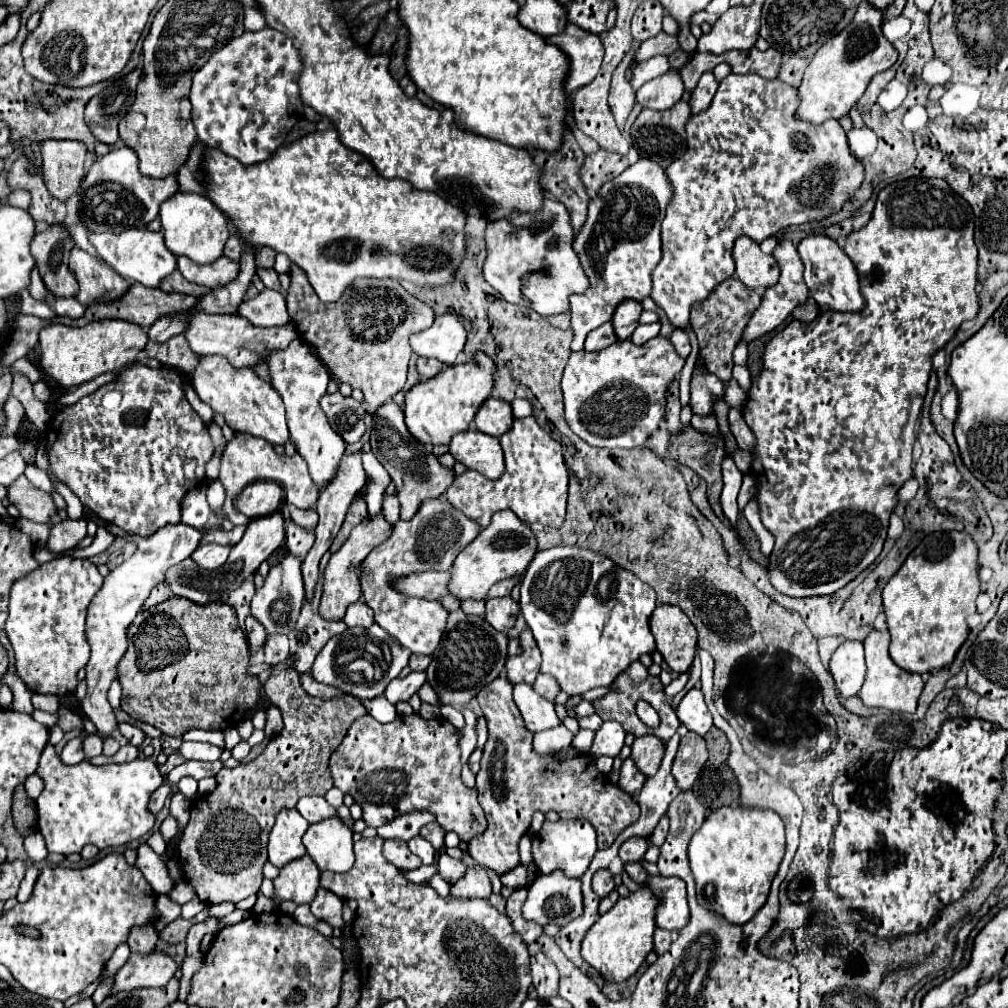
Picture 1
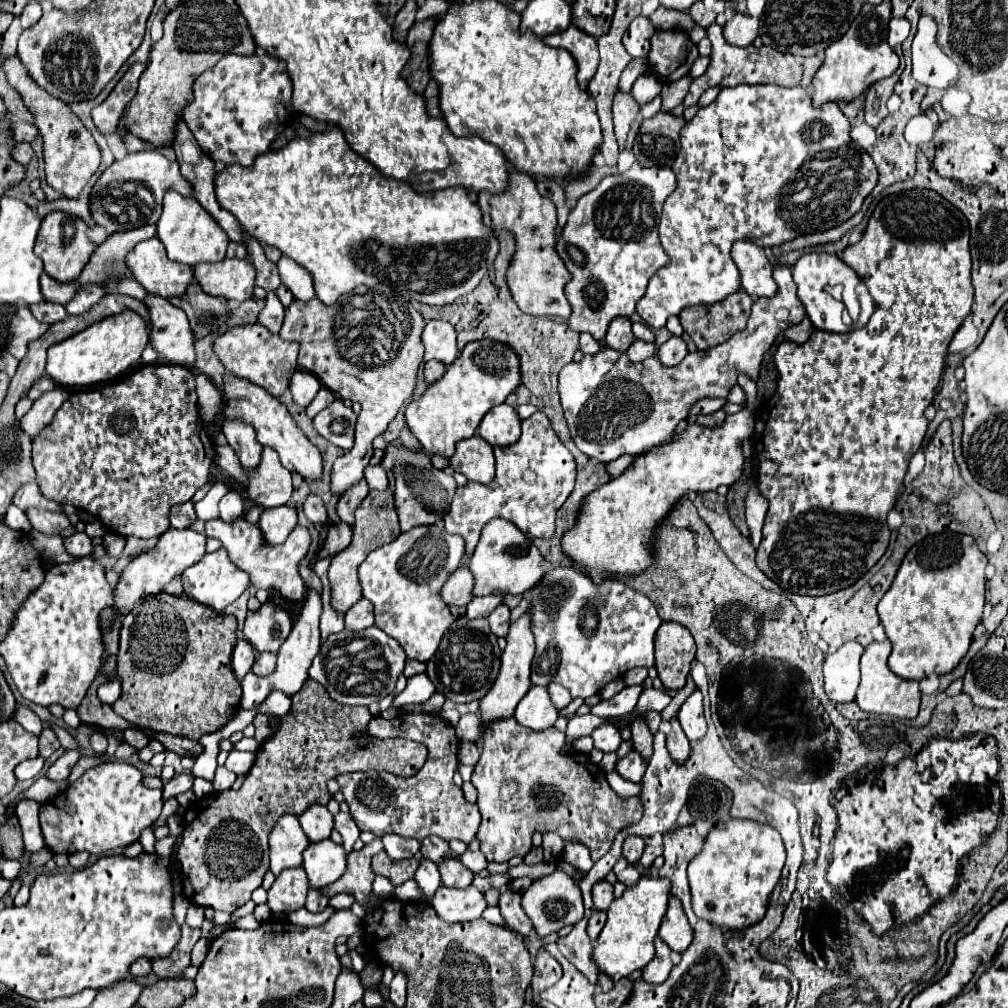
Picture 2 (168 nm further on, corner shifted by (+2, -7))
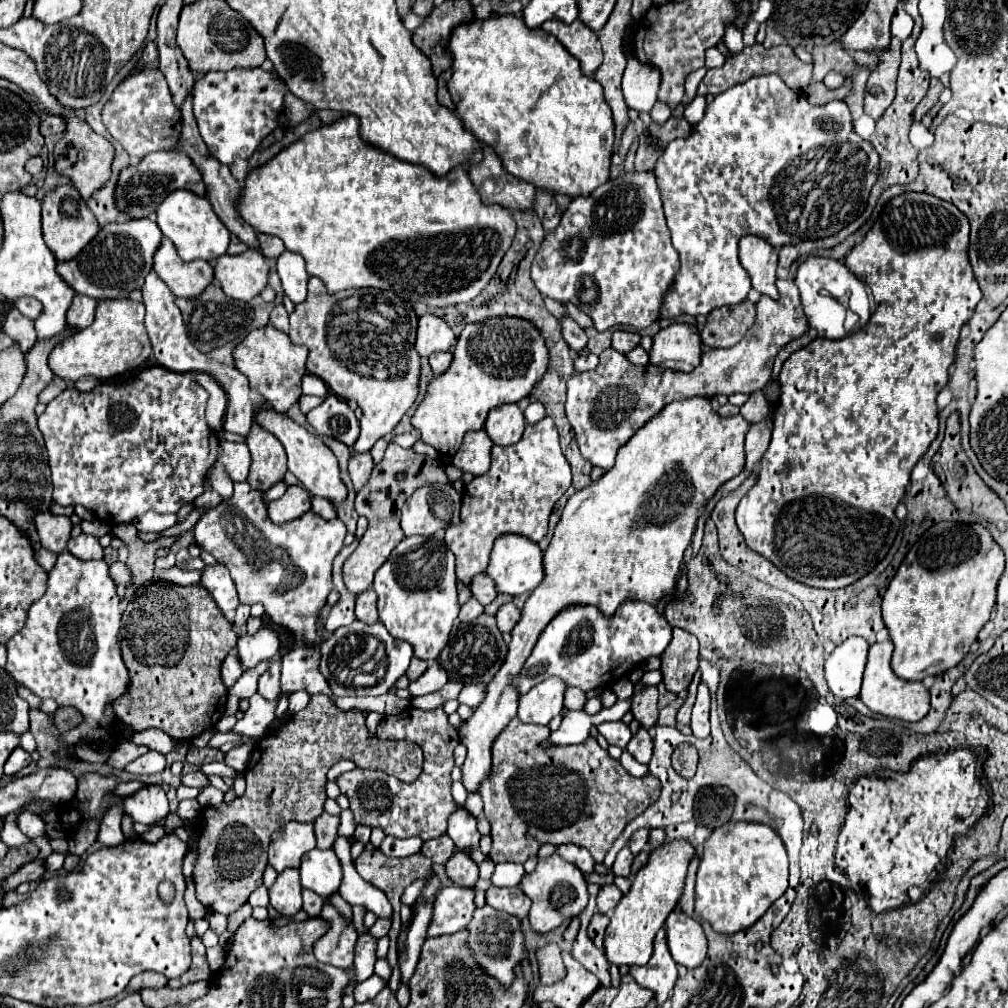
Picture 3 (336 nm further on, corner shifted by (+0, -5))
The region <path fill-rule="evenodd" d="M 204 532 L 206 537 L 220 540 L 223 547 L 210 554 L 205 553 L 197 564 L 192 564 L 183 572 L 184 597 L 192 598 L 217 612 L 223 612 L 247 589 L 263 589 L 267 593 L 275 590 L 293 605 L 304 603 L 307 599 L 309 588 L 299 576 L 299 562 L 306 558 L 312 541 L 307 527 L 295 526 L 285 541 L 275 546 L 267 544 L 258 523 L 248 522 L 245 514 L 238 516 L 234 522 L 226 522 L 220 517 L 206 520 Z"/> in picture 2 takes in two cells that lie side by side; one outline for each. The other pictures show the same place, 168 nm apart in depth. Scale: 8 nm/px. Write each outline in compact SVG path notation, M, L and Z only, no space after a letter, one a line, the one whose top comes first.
M245 514L238 516L234 522L226 522L220 517L206 520L204 532L206 537L220 540L222 546L227 549L231 562L247 572L251 591L263 589L269 593L271 590L275 590L286 602L293 605L298 602L304 603L307 599L309 588L299 576L299 562L306 558L312 541L307 527L295 526L285 541L275 546L267 544L258 523L248 522Z
M221 547L210 554L205 553L197 564L189 566L183 572L182 586L184 597L192 598L199 604L205 604L217 612L223 612L245 590L250 589L250 579L248 579L247 572L231 562L227 549Z

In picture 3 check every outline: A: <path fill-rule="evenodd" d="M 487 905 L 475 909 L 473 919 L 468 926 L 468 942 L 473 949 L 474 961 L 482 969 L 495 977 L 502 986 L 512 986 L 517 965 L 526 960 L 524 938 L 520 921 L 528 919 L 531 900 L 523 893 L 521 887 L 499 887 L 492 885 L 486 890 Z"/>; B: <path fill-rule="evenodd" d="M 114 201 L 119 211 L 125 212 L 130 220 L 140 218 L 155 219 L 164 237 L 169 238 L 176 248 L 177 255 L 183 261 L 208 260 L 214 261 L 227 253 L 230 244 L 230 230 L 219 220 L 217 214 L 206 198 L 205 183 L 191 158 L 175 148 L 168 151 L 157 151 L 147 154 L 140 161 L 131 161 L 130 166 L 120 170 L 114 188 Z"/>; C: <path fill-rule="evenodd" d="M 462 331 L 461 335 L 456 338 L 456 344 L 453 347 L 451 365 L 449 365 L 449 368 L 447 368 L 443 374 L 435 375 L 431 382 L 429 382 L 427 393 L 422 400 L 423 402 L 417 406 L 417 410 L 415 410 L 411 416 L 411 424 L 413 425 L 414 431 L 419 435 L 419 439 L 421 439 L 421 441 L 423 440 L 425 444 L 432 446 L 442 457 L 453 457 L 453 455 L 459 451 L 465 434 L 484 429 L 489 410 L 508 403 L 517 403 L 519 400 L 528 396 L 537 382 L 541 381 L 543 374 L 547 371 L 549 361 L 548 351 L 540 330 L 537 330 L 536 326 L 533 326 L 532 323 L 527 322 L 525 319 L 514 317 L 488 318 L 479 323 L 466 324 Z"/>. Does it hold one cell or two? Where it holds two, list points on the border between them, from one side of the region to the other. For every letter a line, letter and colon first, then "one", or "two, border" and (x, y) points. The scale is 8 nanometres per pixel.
A: two, border (487, 905), (506, 911), (514, 915), (519, 921)
B: two, border (205, 196), (198, 195), (186, 188), (173, 190), (156, 208), (155, 218)
C: one

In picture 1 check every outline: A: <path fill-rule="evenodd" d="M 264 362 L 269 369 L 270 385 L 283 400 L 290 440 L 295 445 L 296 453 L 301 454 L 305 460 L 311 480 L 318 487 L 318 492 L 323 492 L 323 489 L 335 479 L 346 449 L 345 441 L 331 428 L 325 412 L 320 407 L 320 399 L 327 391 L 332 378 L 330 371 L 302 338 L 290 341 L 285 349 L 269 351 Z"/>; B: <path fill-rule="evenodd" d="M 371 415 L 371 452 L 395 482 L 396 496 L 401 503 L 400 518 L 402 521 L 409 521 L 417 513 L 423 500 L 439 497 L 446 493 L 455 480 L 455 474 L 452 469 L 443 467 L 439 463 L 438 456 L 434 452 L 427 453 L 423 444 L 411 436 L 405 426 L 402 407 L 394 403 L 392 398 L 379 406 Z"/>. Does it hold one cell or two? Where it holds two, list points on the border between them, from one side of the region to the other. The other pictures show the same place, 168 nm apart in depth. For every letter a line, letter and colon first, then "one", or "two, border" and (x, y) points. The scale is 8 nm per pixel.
A: one
B: one

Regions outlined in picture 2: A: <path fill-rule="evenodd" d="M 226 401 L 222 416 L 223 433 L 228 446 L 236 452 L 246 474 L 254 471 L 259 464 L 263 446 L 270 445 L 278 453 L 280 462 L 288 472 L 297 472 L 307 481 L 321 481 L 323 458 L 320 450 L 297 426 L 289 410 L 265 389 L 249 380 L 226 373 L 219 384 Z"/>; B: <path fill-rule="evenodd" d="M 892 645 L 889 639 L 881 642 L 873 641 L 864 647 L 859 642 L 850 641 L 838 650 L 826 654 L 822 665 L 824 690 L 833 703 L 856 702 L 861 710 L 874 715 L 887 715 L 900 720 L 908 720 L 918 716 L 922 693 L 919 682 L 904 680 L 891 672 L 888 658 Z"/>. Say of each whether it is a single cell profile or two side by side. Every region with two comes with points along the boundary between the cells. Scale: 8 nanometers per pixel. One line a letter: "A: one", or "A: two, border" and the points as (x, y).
A: two, border (224, 419), (238, 418), (246, 420), (254, 429), (256, 439), (263, 445)
B: two, border (864, 647), (859, 659), (859, 683), (854, 701)

